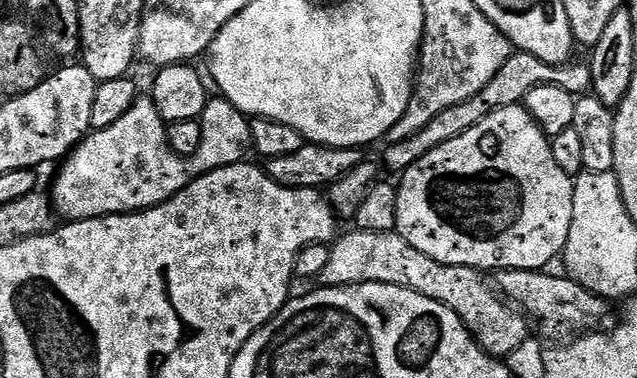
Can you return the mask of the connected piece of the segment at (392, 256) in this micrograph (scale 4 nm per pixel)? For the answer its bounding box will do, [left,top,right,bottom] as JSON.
[319,228,531,358]

